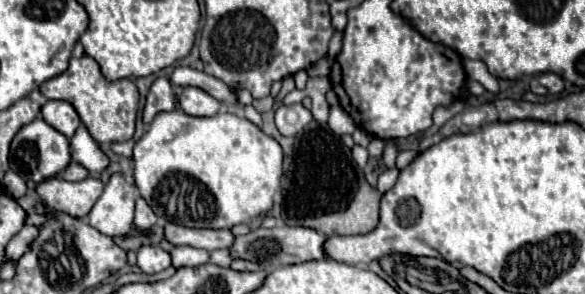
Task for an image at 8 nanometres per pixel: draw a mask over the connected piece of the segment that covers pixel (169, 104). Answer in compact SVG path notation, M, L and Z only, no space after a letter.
M155 79L155 83L149 89L147 103L143 109L143 123L151 123L153 117L161 111L175 111L175 95L171 89L169 79Z

